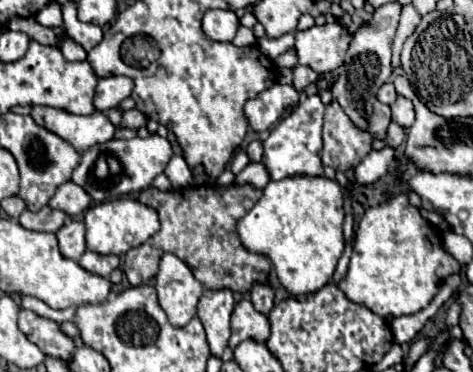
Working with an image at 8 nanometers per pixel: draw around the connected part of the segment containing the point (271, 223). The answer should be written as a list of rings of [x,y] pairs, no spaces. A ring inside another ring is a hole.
[[[284,178],[284,180],[270,180],[268,186],[262,190],[260,200],[252,206],[250,212],[246,212],[244,218],[240,218],[236,232],[240,234],[240,240],[244,242],[246,250],[266,254],[276,272],[280,284],[292,294],[312,294],[324,288],[334,274],[336,262],[344,252],[344,198],[342,198],[342,186],[336,180],[330,178]]]

